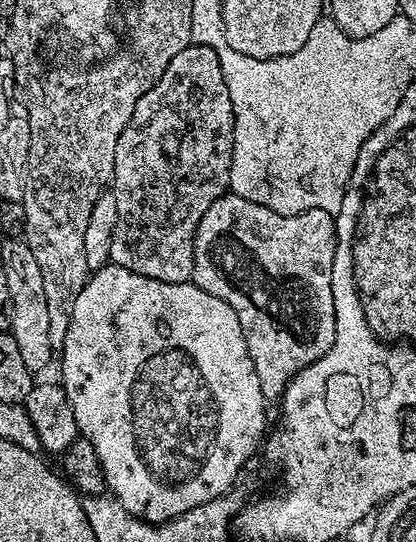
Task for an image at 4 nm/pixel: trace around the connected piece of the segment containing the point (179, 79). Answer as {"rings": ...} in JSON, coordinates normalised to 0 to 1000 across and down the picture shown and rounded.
{"rings":[[[476,79],[445,87],[440,98],[421,98],[411,105],[411,120],[401,120],[401,135],[334,179],[334,194],[325,194],[325,208],[315,208],[315,223],[286,245],[286,268],[276,268],[276,304],[272,306],[272,328],[267,351],[276,363],[276,386],[286,386],[286,408],[276,408],[276,437],[267,445],[264,485],[286,489],[296,496],[315,496],[344,511],[363,511],[373,518],[401,518],[404,522],[452,522],[464,511],[469,474],[469,430],[478,408],[488,408],[488,393],[507,386],[507,378],[529,360],[550,352],[550,328],[555,327],[555,297],[560,295],[560,247],[565,245],[565,216],[555,194],[555,172],[546,172],[546,149],[536,135],[536,120],[526,120],[526,105],[517,90],[490,87]]]}

